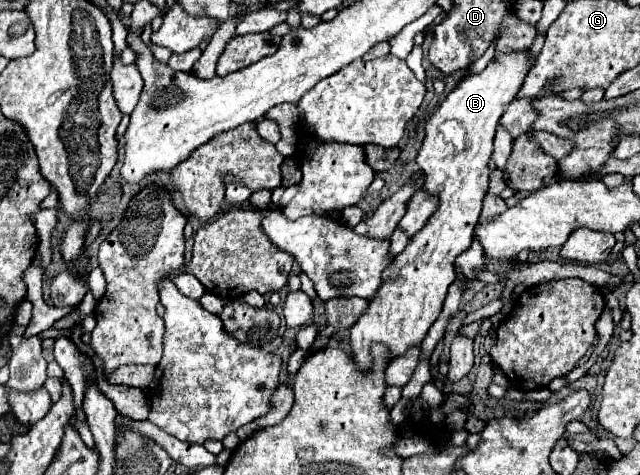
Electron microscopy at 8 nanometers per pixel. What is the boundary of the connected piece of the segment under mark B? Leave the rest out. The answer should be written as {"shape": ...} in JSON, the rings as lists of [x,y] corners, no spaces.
{"shape":[[[528,50],[502,54],[500,60],[490,62],[484,72],[466,76],[426,122],[426,136],[416,162],[424,174],[422,190],[438,198],[438,208],[424,228],[408,242],[404,252],[394,258],[394,264],[386,268],[378,296],[368,300],[366,312],[350,330],[354,362],[360,368],[372,366],[370,344],[386,344],[392,358],[400,356],[410,346],[420,344],[438,318],[446,290],[456,280],[454,260],[470,248],[474,240],[474,226],[478,224],[482,200],[488,192],[488,162],[492,156],[494,132],[498,120],[530,72],[528,56]]]}

